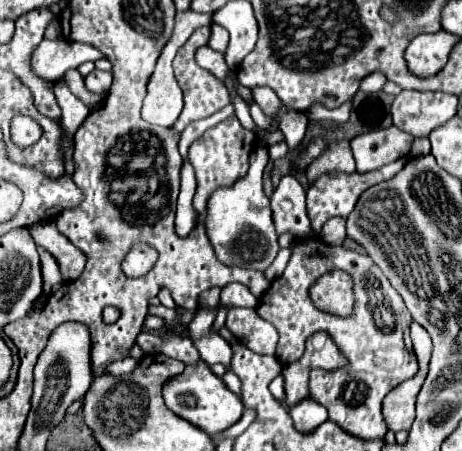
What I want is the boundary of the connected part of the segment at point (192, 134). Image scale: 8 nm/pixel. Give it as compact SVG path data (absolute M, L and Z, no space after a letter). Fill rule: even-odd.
M226 105L226 107L220 109L218 113L206 117L206 119L200 119L200 121L190 123L190 125L182 131L182 137L180 137L180 155L186 157L186 155L188 155L188 147L190 147L192 141L196 141L206 129L210 129L210 127L214 127L216 123L228 119L232 113L234 113L234 107L232 107L232 105Z

